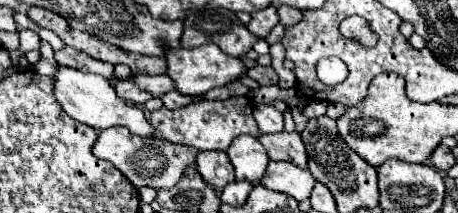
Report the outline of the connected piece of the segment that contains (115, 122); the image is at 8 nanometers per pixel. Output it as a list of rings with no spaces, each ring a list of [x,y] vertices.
[[[58,66],[52,78],[54,78],[54,96],[70,118],[82,124],[88,124],[98,132],[110,126],[126,126],[130,132],[136,132],[138,136],[154,136],[154,128],[144,118],[144,112],[138,106],[128,106],[126,100],[118,98],[114,86],[104,76],[84,74],[84,72],[78,72],[76,68]]]

